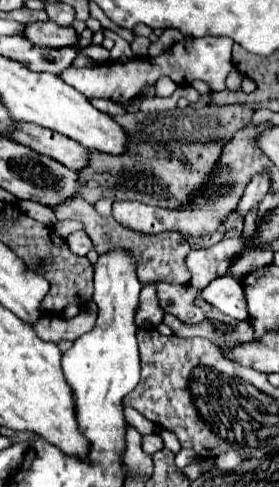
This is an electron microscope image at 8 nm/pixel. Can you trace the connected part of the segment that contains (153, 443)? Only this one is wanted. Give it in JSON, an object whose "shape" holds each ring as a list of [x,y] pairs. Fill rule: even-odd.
{"shape":[[[152,433],[152,435],[144,435],[142,447],[144,447],[144,453],[146,453],[146,455],[154,455],[156,451],[164,449],[164,441],[162,441],[160,435],[154,435],[154,433]]]}

